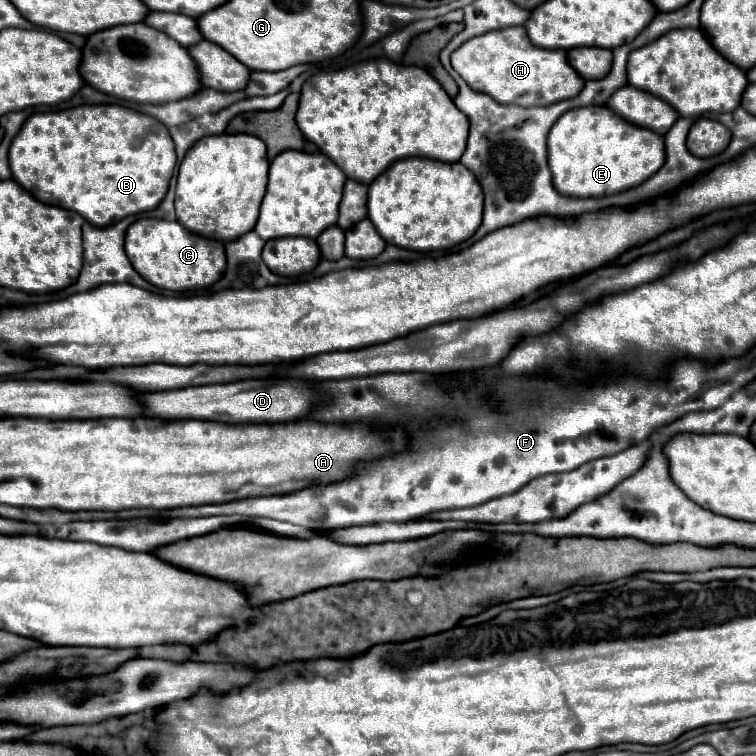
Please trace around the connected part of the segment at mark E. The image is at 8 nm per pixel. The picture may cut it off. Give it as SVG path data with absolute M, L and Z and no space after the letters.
M607 105L577 107L561 115L549 131L547 151L557 191L571 197L599 197L631 189L665 163L663 137L625 121Z

